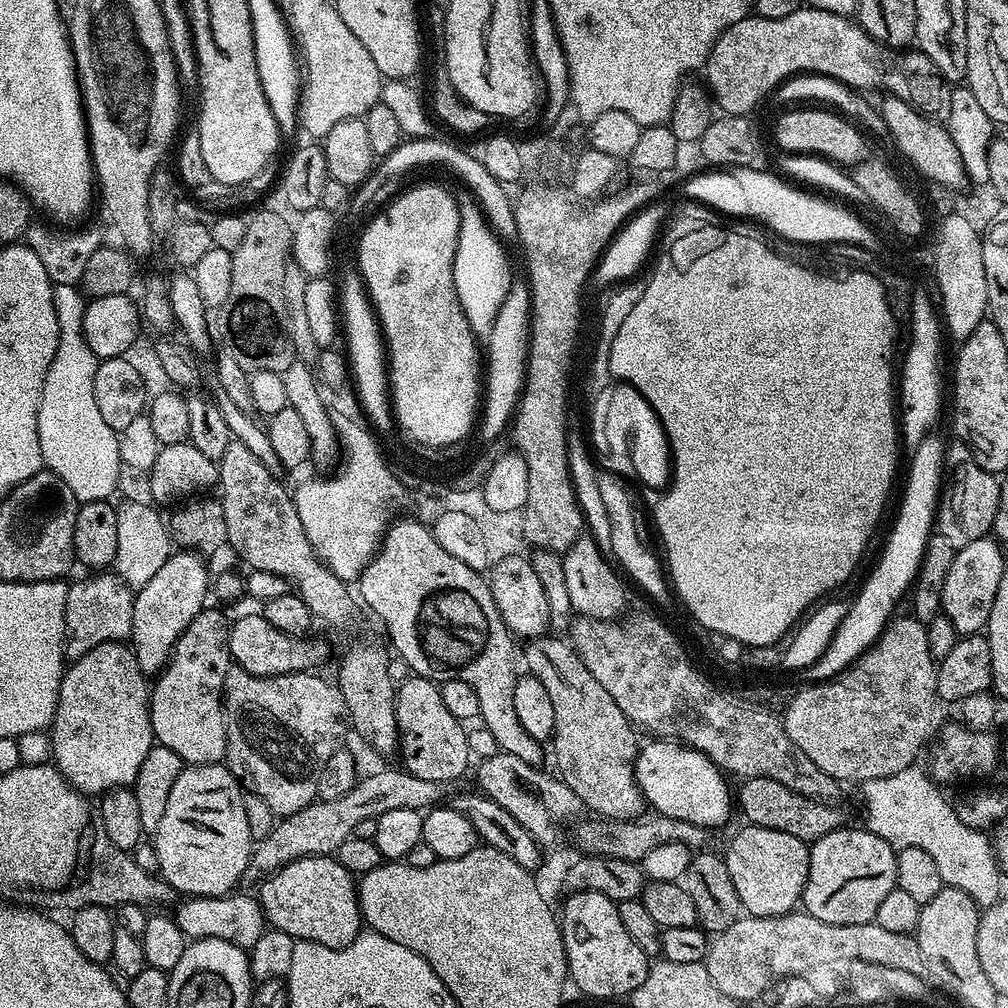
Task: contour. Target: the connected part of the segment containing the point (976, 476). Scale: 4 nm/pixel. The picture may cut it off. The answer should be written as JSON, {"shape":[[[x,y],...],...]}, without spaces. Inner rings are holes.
{"shape":[[[956,438],[953,441],[952,445],[950,443],[947,445],[944,454],[946,475],[942,480],[934,524],[939,535],[946,537],[957,549],[970,546],[970,542],[978,542],[978,538],[991,533],[994,514],[998,514],[1000,481],[993,473],[978,466],[974,454],[963,440]]]}

